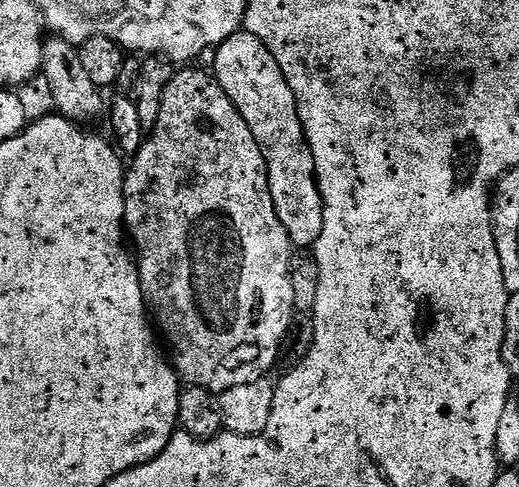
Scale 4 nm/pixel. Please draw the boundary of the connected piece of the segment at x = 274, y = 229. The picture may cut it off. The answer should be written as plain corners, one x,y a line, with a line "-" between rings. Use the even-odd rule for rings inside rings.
180,69
173,74
170,85
166,85
166,93
162,97
162,113
158,113
154,129
145,138
137,155
131,156
127,164
124,176
124,225
127,238
136,242
134,258
136,268
140,271
144,306
148,308
159,334
163,338
165,335
169,345
173,347
170,359
176,368
176,374
189,387
201,387
219,393
234,389
234,385
250,385
250,381
265,378
269,374
268,370
275,365
276,358
280,355
280,346
284,343
284,334
287,333
296,311
294,285
290,285
294,248
286,229
282,229
282,221
278,221
278,213
270,197
266,161
262,157
258,141
254,141
254,133
250,133
250,125
242,121
242,113
238,113
230,97
226,97
226,93
209,72
207,75
204,71
188,70
192,69

